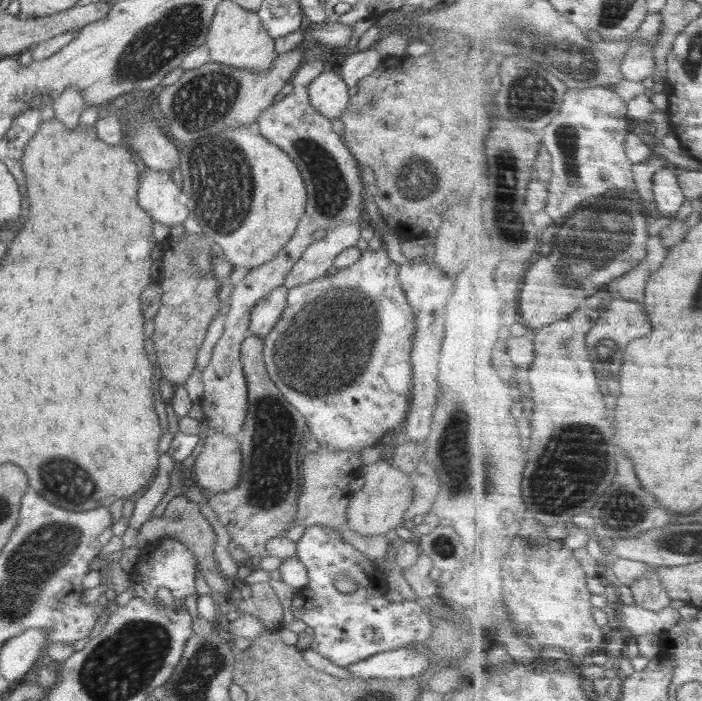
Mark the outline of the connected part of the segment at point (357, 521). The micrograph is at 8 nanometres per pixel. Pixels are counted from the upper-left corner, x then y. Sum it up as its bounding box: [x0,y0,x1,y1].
[346,458,413,537]

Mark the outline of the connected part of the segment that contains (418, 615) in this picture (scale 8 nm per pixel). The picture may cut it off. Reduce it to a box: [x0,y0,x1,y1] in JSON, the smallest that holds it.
[291,525,432,668]

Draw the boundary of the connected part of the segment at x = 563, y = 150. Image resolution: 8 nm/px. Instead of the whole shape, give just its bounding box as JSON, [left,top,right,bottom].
[544,87,637,222]

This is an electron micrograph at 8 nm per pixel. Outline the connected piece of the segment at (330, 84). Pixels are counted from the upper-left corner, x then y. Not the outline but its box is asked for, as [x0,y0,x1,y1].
[307,71,351,120]

